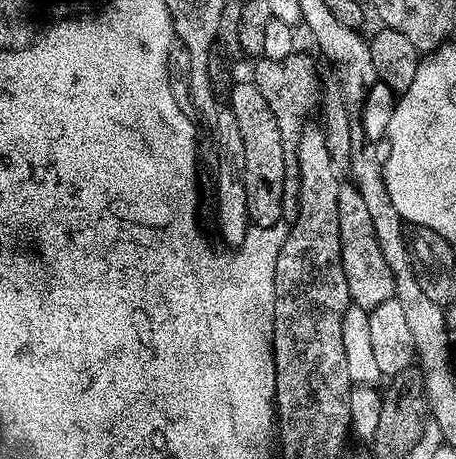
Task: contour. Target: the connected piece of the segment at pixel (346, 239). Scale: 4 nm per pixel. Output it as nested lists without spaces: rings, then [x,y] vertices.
[[[349,181],[342,182],[339,189],[339,245],[343,261],[343,277],[347,277],[349,301],[352,306],[370,312],[375,305],[381,305],[383,301],[393,298],[395,277],[391,277],[391,269],[383,258],[383,252],[379,249],[379,240],[375,238],[375,229],[371,225],[371,216],[363,201],[363,196],[360,195],[359,189]]]

